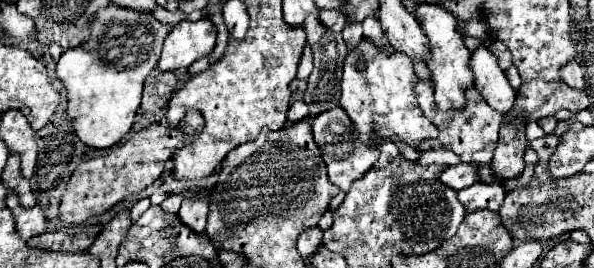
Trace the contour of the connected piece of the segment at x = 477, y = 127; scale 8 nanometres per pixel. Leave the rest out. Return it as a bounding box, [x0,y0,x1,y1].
[416,79,502,183]

